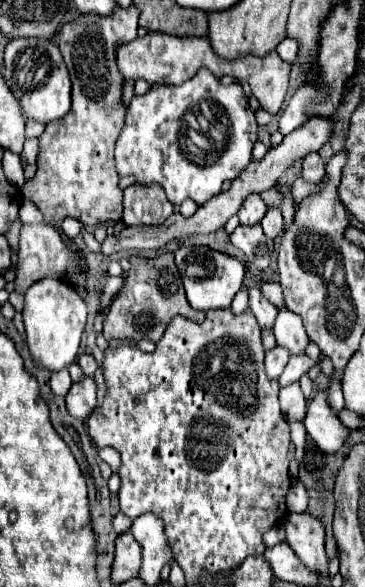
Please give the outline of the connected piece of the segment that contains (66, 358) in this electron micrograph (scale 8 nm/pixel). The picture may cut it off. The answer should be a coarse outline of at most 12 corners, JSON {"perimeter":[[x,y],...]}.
{"perimeter":[[63,280],[25,292],[23,324],[35,362],[69,368],[87,306]]}

